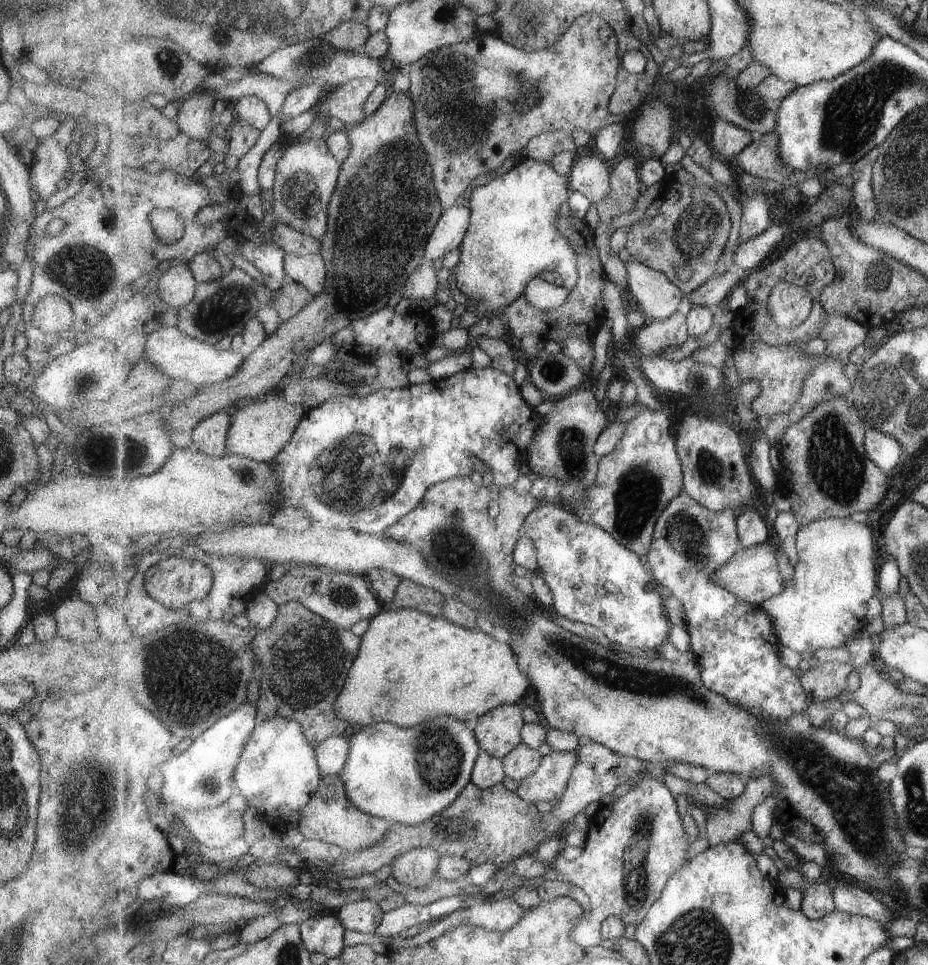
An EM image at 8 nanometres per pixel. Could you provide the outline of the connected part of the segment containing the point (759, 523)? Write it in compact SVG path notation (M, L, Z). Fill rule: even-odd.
M743 508L737 517L738 536L741 548L766 545L771 538L767 522L754 508Z

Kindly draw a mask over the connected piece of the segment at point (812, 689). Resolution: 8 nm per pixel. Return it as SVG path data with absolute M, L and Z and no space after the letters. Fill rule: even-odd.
M827 661L803 674L807 693L812 695L812 702L837 697L847 690L847 678L853 672L850 663Z

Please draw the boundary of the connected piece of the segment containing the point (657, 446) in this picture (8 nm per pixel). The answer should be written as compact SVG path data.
M635 402L639 412L628 422L617 448L600 458L598 484L574 503L581 520L608 530L622 545L647 558L654 530L665 507L684 490L684 465L676 445L675 426L665 411L655 412Z

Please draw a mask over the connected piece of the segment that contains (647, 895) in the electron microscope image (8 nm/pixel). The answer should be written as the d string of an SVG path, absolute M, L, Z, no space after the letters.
M645 774L628 793L617 799L607 801L599 811L589 818L589 829L587 830L587 844L581 854L572 861L566 860L562 855L554 860L553 867L541 862L536 855L523 855L515 859L503 868L497 876L479 891L485 891L491 896L503 890L505 883L511 876L531 879L534 882L541 881L553 874L568 883L580 887L587 894L591 902L591 910L587 911L580 920L576 929L572 932L572 940L579 943L583 948L587 946L599 946L602 939L602 924L610 916L621 917L625 924L640 925L649 914L651 907L661 898L669 879L677 874L689 862L689 836L685 832L681 814L677 810L676 795L673 794L665 782L655 780Z

